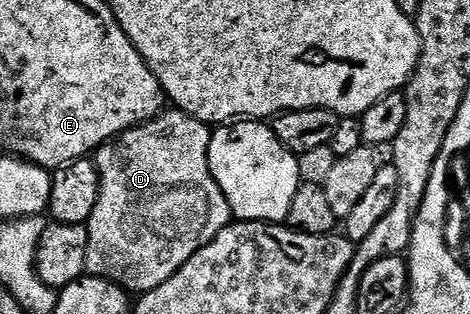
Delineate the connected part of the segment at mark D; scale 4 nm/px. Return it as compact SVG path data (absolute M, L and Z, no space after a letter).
M168 108L149 122L143 122L140 126L132 126L128 130L123 130L117 138L111 138L109 142L104 143L95 151L96 171L100 173L100 195L98 196L98 204L94 204L94 212L90 212L86 223L88 227L86 271L91 277L107 278L115 286L120 286L126 292L131 292L136 296L145 294L158 288L158 284L166 284L166 280L170 280L170 276L174 276L174 272L178 272L178 268L182 268L182 264L186 264L186 260L190 260L190 256L194 256L194 252L198 252L206 244L210 244L210 240L214 240L214 236L218 236L218 232L222 232L222 228L229 226L233 221L232 209L222 188L218 188L208 163L208 149L211 139L212 130L209 123L190 116L185 110Z

